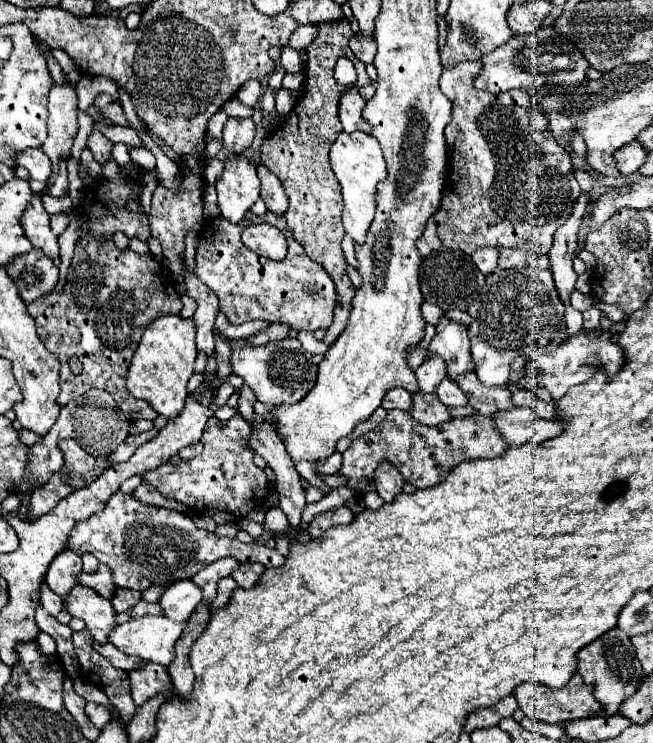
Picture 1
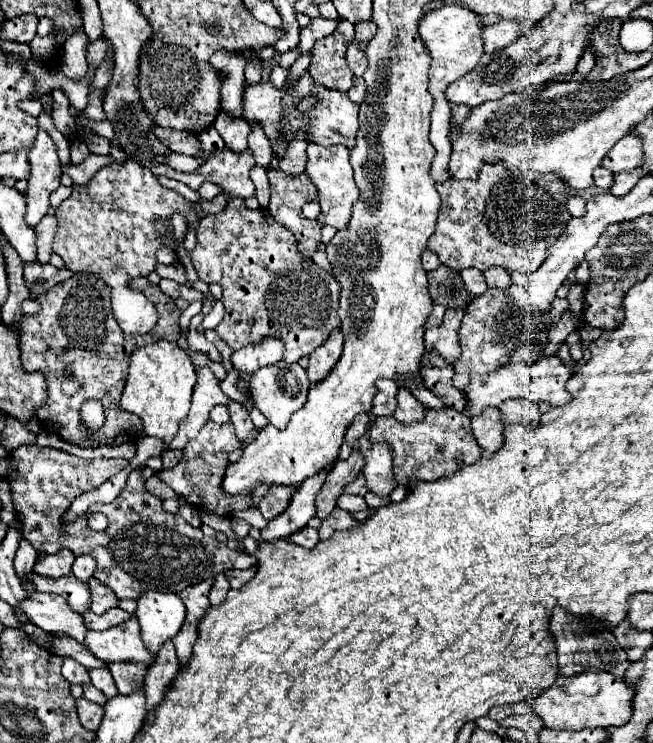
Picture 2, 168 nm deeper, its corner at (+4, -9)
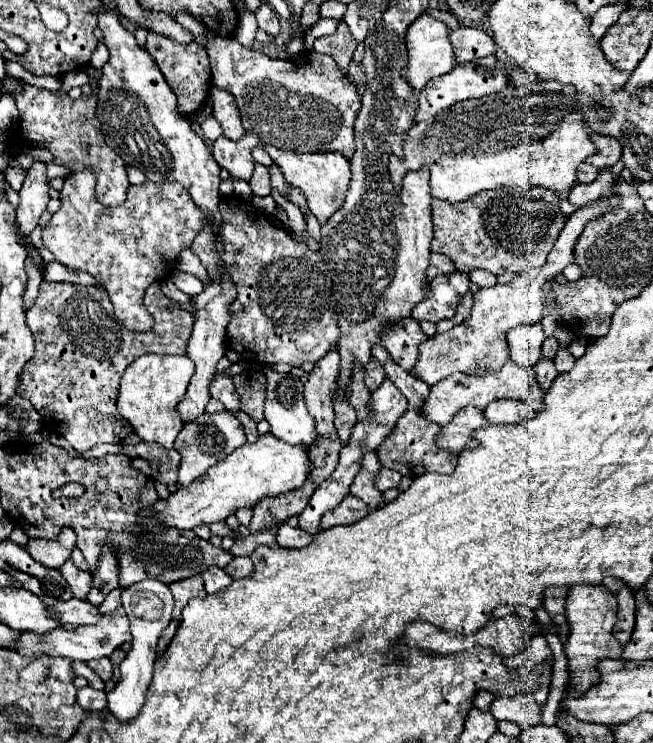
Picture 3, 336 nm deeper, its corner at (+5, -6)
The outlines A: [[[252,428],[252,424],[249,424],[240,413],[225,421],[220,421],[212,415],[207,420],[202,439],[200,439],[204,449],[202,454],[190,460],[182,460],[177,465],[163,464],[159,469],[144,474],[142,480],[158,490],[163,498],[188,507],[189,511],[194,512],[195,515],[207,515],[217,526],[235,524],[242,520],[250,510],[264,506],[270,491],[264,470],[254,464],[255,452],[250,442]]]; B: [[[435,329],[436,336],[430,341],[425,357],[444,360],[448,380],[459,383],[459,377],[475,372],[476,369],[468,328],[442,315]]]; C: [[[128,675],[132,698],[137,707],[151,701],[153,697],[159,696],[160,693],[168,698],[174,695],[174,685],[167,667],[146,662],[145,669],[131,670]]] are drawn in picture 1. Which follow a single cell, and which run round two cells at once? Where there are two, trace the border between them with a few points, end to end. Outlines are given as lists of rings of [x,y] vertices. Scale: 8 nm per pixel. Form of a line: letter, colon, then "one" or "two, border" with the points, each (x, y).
A: one
B: one
C: one

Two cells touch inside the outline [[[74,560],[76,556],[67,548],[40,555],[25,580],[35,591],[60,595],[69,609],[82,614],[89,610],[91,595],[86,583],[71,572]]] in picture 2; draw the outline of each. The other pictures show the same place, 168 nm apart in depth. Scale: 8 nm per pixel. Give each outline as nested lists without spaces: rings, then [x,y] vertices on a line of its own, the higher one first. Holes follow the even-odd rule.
[[[64,548],[58,550],[58,553],[43,554],[34,563],[33,572],[44,577],[64,577],[72,571],[72,564],[76,560],[76,556],[70,549]]]
[[[29,572],[25,580],[34,586],[35,591],[60,595],[60,598],[64,598],[65,603],[68,603],[69,609],[74,612],[82,614],[89,610],[91,602],[89,587],[72,572],[57,579]]]

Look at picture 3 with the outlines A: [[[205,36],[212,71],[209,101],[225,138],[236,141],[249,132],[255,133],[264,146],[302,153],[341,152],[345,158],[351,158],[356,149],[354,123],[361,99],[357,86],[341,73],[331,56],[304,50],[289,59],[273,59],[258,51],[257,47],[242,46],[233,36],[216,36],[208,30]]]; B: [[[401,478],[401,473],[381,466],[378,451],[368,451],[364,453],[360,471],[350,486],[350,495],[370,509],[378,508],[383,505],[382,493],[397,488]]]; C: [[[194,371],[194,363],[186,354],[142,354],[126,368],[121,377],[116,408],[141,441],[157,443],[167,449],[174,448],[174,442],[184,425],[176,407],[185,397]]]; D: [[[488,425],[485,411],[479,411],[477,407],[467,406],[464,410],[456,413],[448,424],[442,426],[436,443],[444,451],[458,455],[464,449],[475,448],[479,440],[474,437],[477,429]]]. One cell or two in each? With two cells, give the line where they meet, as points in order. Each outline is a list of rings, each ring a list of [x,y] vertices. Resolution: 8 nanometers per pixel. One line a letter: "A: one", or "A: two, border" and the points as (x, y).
A: two, border (212, 85), (225, 89), (232, 96), (242, 127), (246, 131)
B: two, border (382, 467), (373, 478), (373, 484), (381, 493)
C: one
D: one

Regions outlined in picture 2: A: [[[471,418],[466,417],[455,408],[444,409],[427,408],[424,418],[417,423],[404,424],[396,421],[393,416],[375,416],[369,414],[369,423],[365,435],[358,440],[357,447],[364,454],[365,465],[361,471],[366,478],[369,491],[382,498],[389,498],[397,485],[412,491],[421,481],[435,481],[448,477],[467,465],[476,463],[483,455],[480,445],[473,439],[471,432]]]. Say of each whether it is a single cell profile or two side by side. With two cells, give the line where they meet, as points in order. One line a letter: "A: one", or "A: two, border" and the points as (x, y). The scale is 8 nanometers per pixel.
A: two, border (375, 418), (368, 436), (374, 442), (385, 442), (391, 449), (392, 474), (397, 484)

